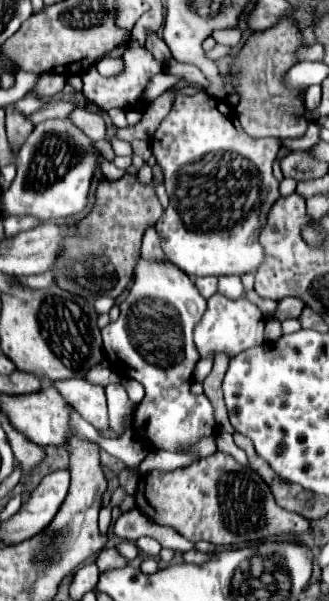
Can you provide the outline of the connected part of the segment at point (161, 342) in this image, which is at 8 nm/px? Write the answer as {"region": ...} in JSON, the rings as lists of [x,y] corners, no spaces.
{"region":[[[143,256],[137,258],[133,268],[133,286],[127,298],[119,304],[117,322],[107,324],[101,330],[105,356],[115,372],[123,372],[137,380],[145,388],[145,398],[139,402],[133,414],[133,428],[149,444],[149,448],[177,452],[179,446],[191,444],[201,436],[213,436],[217,424],[213,418],[213,406],[205,396],[195,396],[189,392],[191,374],[199,360],[199,352],[193,344],[193,328],[207,310],[205,298],[195,288],[193,280],[171,262],[147,262]]]}

